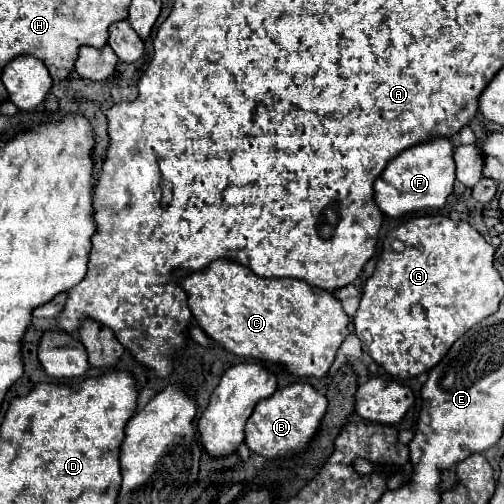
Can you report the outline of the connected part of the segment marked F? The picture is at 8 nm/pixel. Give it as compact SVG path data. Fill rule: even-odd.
M448 137L432 139L394 157L374 183L376 203L388 217L398 217L416 209L442 207L454 185L454 145Z

